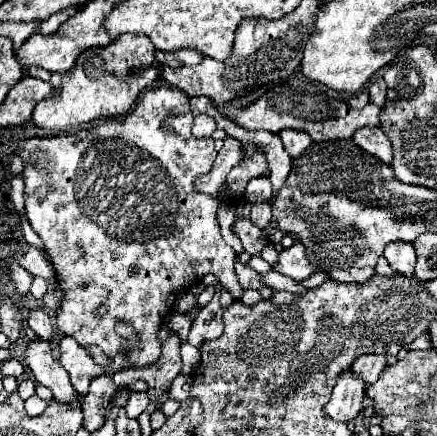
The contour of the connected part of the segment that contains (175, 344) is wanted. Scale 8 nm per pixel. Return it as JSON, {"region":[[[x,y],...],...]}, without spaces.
{"region":[[[169,332],[167,340],[163,342],[163,352],[161,358],[151,364],[151,366],[143,366],[143,368],[127,368],[123,372],[117,372],[113,376],[115,384],[131,384],[135,380],[145,380],[149,384],[149,400],[157,402],[157,406],[161,406],[161,396],[169,392],[169,386],[173,382],[173,378],[179,374],[181,370],[181,356],[179,356],[179,348],[181,348],[181,338],[177,332]]]}

